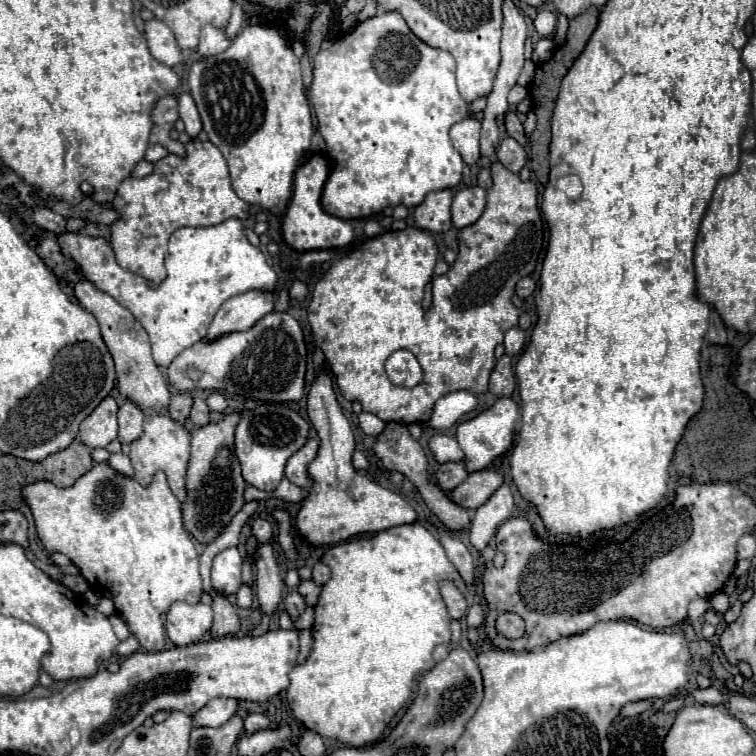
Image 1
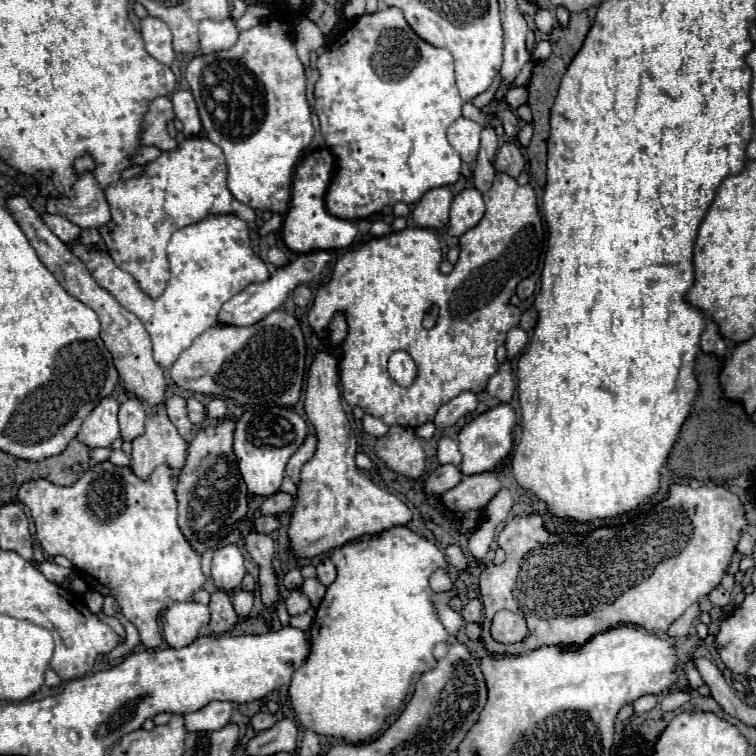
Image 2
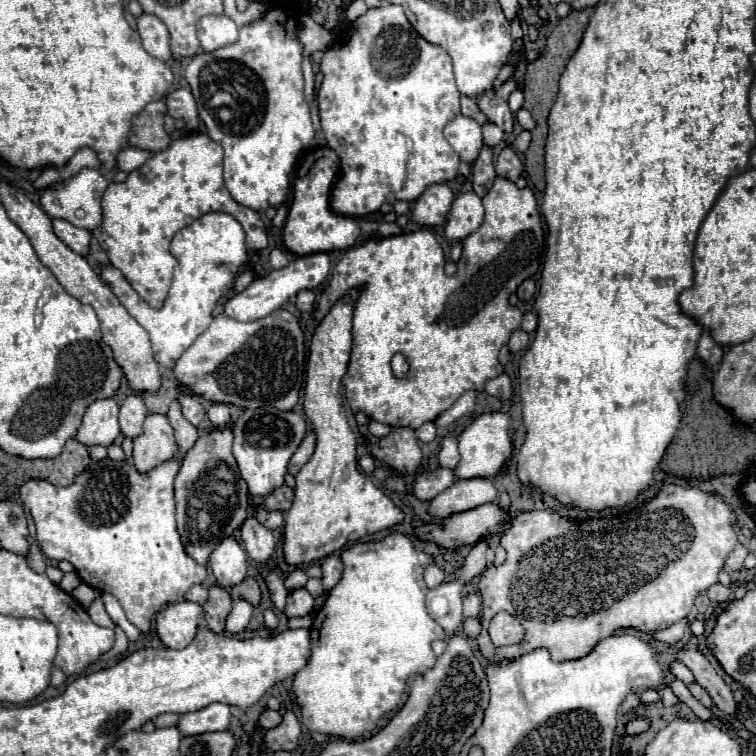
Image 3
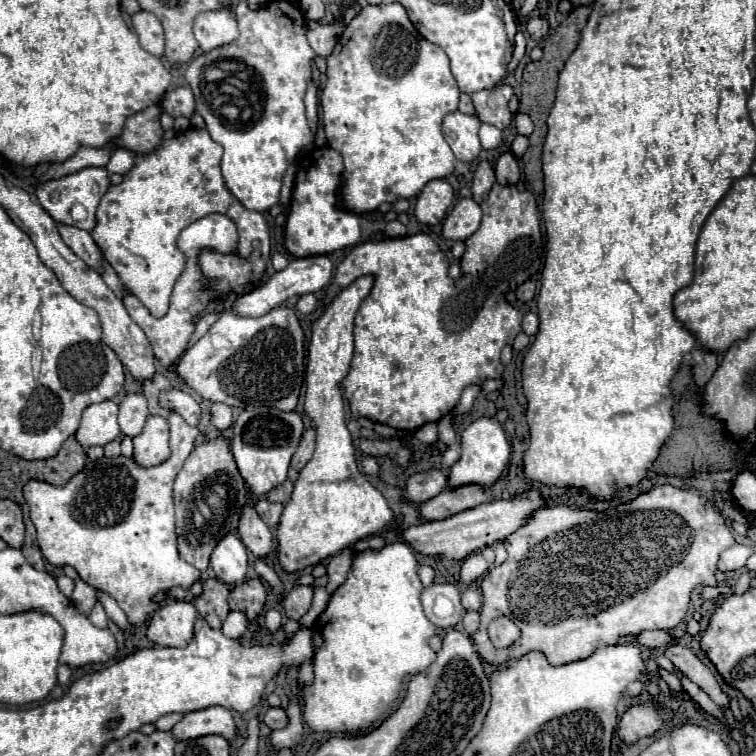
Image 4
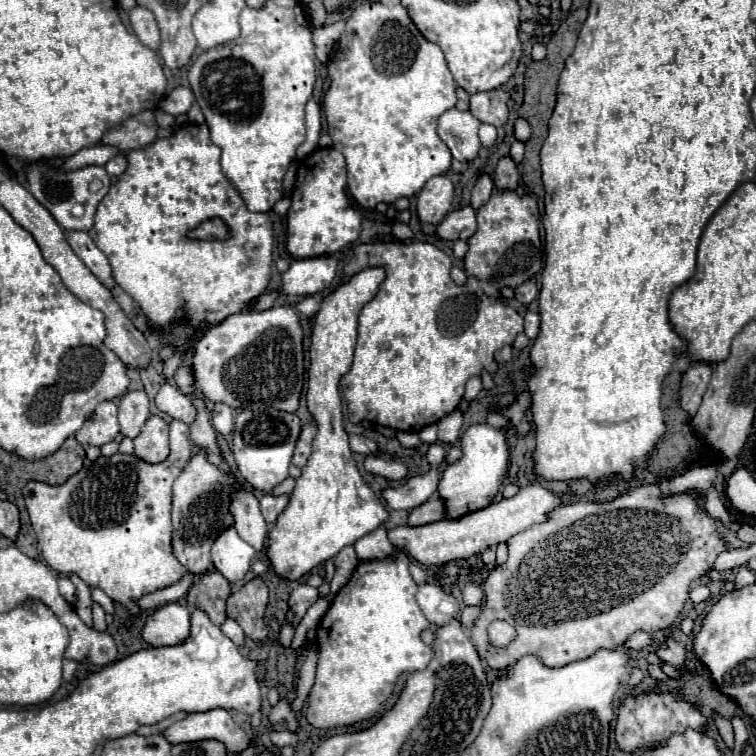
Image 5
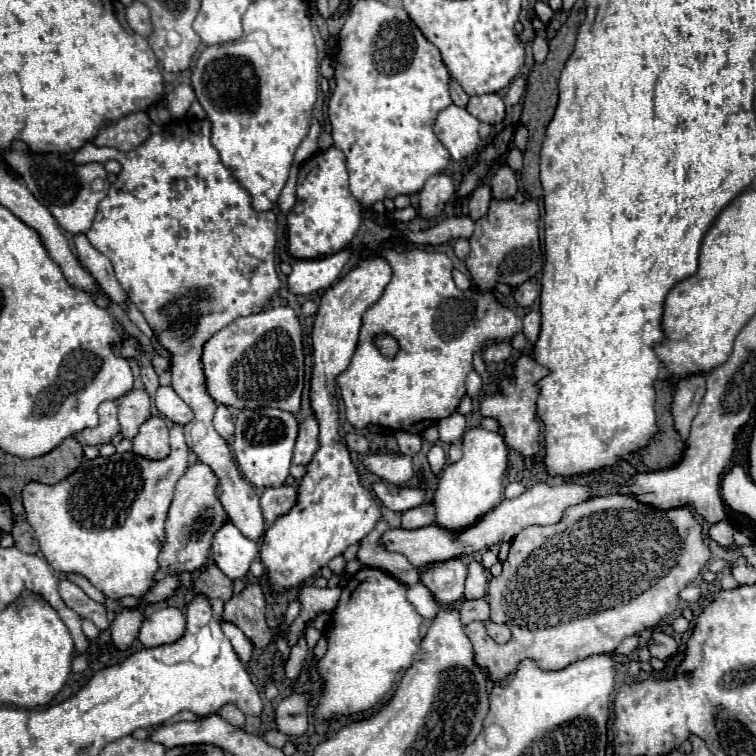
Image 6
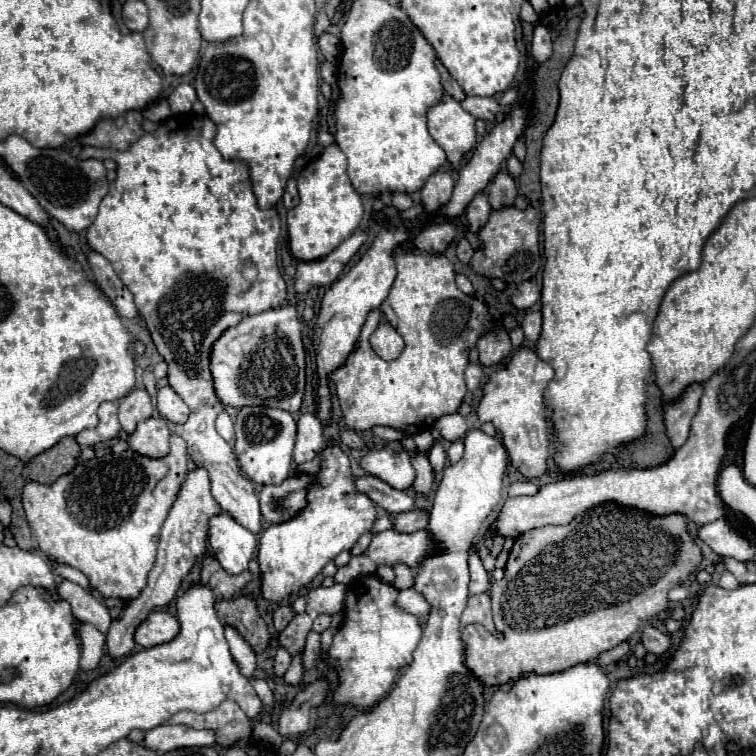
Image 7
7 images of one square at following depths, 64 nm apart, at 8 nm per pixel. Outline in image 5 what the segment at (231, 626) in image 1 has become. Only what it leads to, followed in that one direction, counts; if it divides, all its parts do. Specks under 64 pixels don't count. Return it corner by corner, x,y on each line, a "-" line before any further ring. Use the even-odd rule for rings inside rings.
210,570
198,576
188,592
188,604
202,608
210,620
220,626
226,620
226,600
230,596
230,582
220,572

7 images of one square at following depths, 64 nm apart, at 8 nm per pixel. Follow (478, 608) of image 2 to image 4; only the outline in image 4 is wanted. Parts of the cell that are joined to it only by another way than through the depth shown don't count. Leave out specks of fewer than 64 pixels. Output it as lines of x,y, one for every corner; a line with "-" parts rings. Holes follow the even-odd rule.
466,588
462,592
462,606
464,610
478,610
482,606
482,594
476,588

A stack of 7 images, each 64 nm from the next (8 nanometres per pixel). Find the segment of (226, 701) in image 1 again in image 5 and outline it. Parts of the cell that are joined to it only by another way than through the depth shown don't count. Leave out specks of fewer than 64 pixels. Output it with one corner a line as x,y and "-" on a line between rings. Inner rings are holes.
222,708
190,714
188,718
166,728
162,736
170,744
196,742
196,740
220,740
230,754
242,754
248,746
254,744
252,736
248,736
240,726
236,726
230,712

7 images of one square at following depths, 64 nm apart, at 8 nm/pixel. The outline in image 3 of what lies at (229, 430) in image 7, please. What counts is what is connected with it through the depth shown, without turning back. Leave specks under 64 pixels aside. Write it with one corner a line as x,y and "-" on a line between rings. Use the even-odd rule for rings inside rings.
212,404
208,410
208,418
210,418
212,426
224,428
230,422
230,410
226,404

